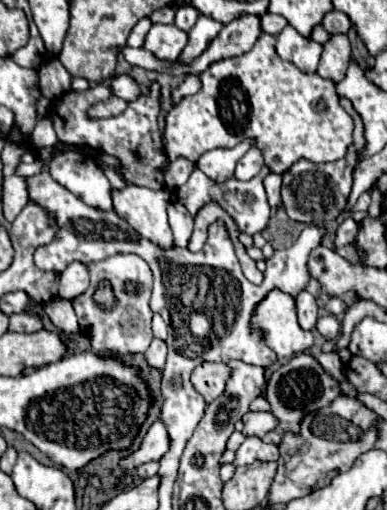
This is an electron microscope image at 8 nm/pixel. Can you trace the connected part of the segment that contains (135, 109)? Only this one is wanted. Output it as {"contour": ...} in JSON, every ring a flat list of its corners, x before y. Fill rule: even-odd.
{"contour":[[151,82,149,94,141,94,137,100,129,102,125,112,111,118,89,118,87,110,97,104,105,102,113,96,113,90,109,84,95,84,85,92,67,92,61,98,61,118,53,116,53,126,59,136,61,144,71,146,87,146,99,152,105,152,109,156,115,156,123,160,123,166,129,170,123,170,119,174,125,182,145,186,151,190,165,188,163,170,167,166,167,156,161,144,161,132,159,132,159,110,161,110,161,86,157,82]]}

